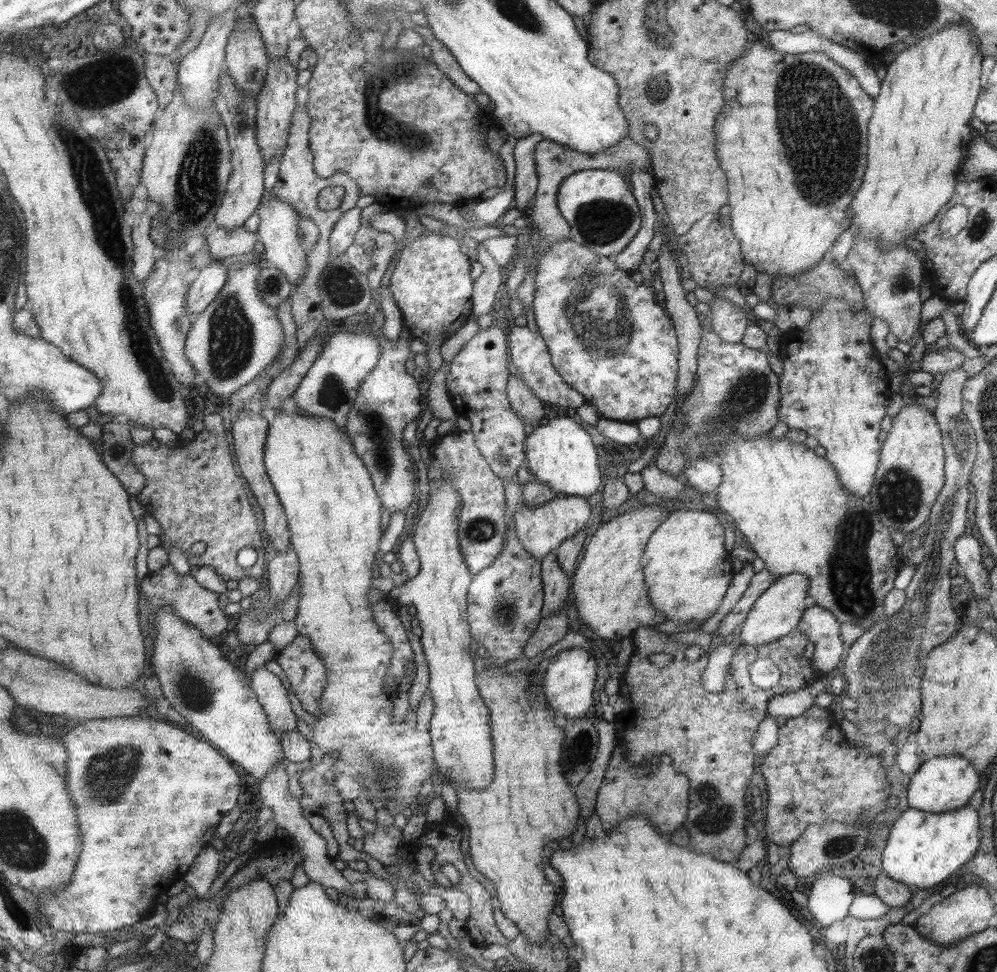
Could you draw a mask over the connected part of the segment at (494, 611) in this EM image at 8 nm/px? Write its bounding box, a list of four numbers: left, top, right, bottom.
[468,483,544,664]

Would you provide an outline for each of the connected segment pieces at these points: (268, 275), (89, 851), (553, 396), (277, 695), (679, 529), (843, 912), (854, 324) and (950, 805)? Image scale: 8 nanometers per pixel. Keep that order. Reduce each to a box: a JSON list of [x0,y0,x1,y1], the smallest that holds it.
[[257,266,291,310],[38,716,239,944],[509,326,585,415],[249,666,296,738],[641,511,731,622],[807,873,854,926],[778,297,889,498],[907,756,979,814]]

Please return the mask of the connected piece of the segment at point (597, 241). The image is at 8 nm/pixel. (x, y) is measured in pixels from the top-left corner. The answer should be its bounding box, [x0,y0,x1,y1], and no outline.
[557,170,640,256]

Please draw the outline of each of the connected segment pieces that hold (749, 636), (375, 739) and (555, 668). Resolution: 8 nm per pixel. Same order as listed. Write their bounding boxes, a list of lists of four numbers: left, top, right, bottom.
[[738,573,809,645],[264,409,432,817],[540,647,597,723]]

